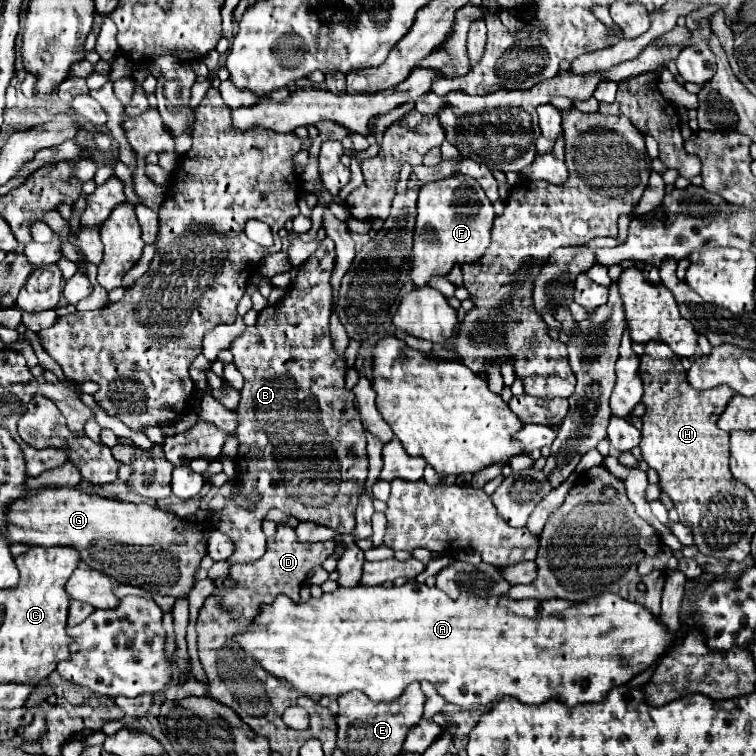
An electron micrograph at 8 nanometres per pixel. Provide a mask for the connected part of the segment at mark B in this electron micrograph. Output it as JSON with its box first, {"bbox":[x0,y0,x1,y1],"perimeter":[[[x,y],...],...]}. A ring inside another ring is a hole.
{"bbox":[164,277,368,563],"perimeter":[[[310,277],[302,283],[298,279],[296,285],[290,287],[286,297],[278,301],[276,305],[266,307],[260,311],[256,325],[246,327],[246,331],[232,341],[230,351],[234,355],[234,365],[244,377],[244,387],[240,389],[240,403],[232,411],[238,419],[238,427],[234,433],[224,433],[222,429],[214,427],[208,421],[198,419],[194,427],[190,427],[186,433],[176,433],[172,437],[166,437],[164,441],[164,457],[174,465],[188,465],[192,459],[202,457],[202,459],[216,459],[220,455],[220,449],[224,441],[234,435],[240,445],[238,445],[238,455],[236,455],[236,465],[238,465],[238,487],[242,495],[250,499],[252,491],[260,493],[260,501],[256,503],[256,509],[244,509],[236,505],[234,501],[228,501],[226,507],[222,509],[222,517],[216,523],[218,531],[226,533],[234,541],[234,555],[228,559],[230,563],[254,563],[258,557],[264,553],[264,533],[262,533],[262,519],[264,515],[272,509],[278,507],[280,511],[296,517],[298,521],[314,521],[320,525],[326,525],[334,529],[336,533],[352,533],[354,531],[354,509],[358,503],[358,493],[362,493],[362,481],[366,481],[368,473],[368,457],[366,457],[366,431],[362,429],[356,405],[354,405],[354,393],[346,389],[344,385],[344,375],[346,375],[346,357],[338,355],[332,337],[330,337],[330,307],[332,307],[332,289],[330,289],[330,277]],[[314,419],[314,423],[322,425],[322,431],[326,431],[328,441],[332,443],[332,455],[340,457],[340,473],[334,473],[334,477],[320,477],[318,481],[318,471],[292,471],[296,467],[292,465],[274,465],[274,451],[278,451],[278,445],[284,445],[282,439],[276,433],[278,423],[294,423],[294,429],[306,429],[306,423]],[[292,477],[298,477],[298,489],[302,493],[308,493],[308,497],[292,497],[290,489],[292,487]]]}

